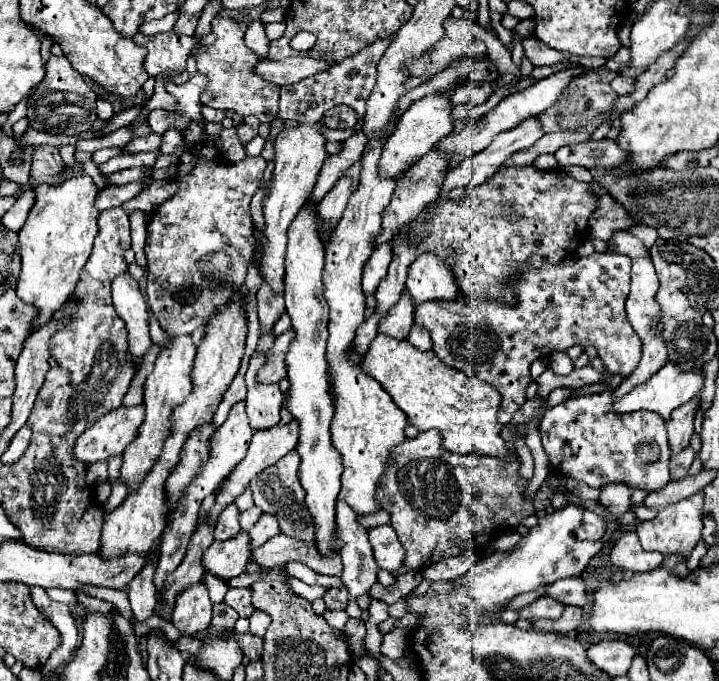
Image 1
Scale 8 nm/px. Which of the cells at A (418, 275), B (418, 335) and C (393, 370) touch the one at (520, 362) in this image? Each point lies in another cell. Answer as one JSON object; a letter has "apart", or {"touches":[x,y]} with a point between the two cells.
{"A":{"touches":[438,301]},"B":{"touches":[428,332]},"C":{"touches":[476,378]}}

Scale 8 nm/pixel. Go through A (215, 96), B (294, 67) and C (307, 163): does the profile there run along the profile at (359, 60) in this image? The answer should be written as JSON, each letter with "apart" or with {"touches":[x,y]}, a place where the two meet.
{"A":{"touches":[277,103]},"B":{"touches":[305,78]},"C":{"touches":[310,123]}}

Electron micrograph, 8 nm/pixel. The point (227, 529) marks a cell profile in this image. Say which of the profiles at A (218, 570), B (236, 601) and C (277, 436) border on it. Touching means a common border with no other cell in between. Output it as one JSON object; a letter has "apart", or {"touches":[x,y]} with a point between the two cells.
{"A":{"touches":[227,538]},"B":"apart","C":{"touches":[221,512]}}

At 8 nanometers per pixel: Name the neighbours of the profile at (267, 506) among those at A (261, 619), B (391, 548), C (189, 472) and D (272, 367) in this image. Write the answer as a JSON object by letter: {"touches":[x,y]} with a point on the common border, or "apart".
{"A":"apart","B":"apart","C":"apart","D":"apart"}

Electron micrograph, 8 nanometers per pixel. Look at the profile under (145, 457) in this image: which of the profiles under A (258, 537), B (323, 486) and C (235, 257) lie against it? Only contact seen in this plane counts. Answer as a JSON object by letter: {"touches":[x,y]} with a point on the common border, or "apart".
{"A":"apart","B":"apart","C":{"touches":[180,335]}}

